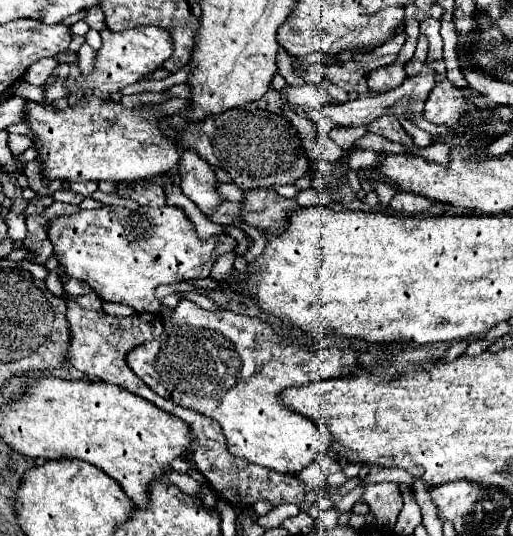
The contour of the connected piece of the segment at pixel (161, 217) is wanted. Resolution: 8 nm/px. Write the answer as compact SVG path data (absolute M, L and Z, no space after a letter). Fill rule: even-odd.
M103 205L91 211L79 211L75 215L61 215L53 217L47 227L49 241L53 243L55 257L59 265L65 269L69 277L85 281L91 289L103 299L113 303L131 305L135 311L143 313L159 313L161 301L155 299L157 285L175 285L181 279L203 279L209 277L213 261L237 247L235 239L229 235L215 235L207 241L201 241L193 223L187 219L183 209L163 205L157 209L143 209L129 211L121 205Z

